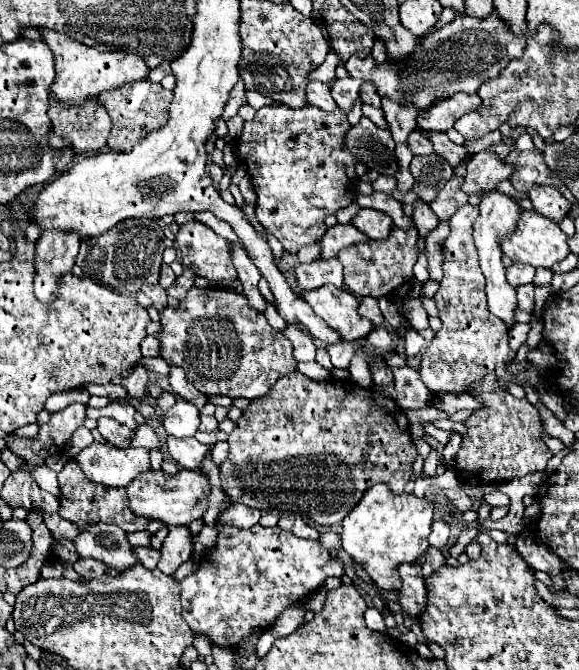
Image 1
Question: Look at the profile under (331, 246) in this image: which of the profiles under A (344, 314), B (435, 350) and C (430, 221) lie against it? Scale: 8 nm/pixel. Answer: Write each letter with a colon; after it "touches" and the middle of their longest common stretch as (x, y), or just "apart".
A: apart
B: apart
C: apart

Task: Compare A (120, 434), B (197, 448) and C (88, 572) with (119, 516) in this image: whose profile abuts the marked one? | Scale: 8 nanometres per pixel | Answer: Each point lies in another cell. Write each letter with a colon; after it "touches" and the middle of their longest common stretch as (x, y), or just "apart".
A: apart
B: apart
C: apart

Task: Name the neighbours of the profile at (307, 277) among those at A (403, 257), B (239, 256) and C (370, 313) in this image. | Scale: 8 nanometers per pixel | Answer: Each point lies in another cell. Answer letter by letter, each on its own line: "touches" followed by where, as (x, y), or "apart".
A: touches (342, 269)
B: apart
C: apart

